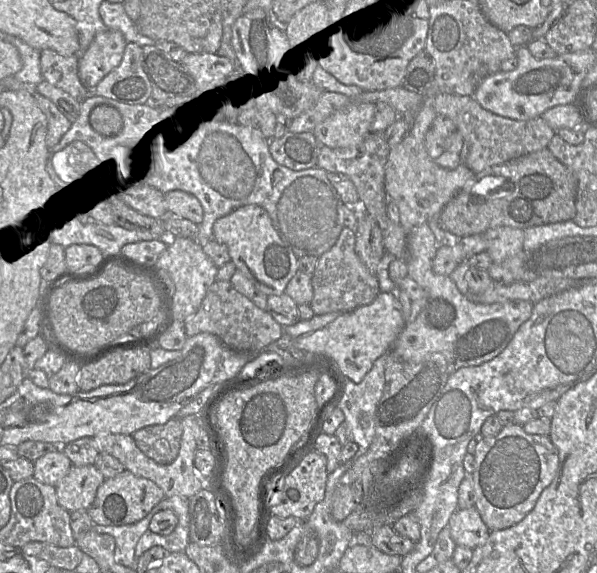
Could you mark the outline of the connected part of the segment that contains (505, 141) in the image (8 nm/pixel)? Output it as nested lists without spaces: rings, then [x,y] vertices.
[[[440,93],[434,96],[433,107],[437,115],[447,116],[456,124],[457,131],[469,148],[465,164],[475,174],[541,150],[556,134],[541,116],[521,121],[502,117],[482,108],[473,95]]]

